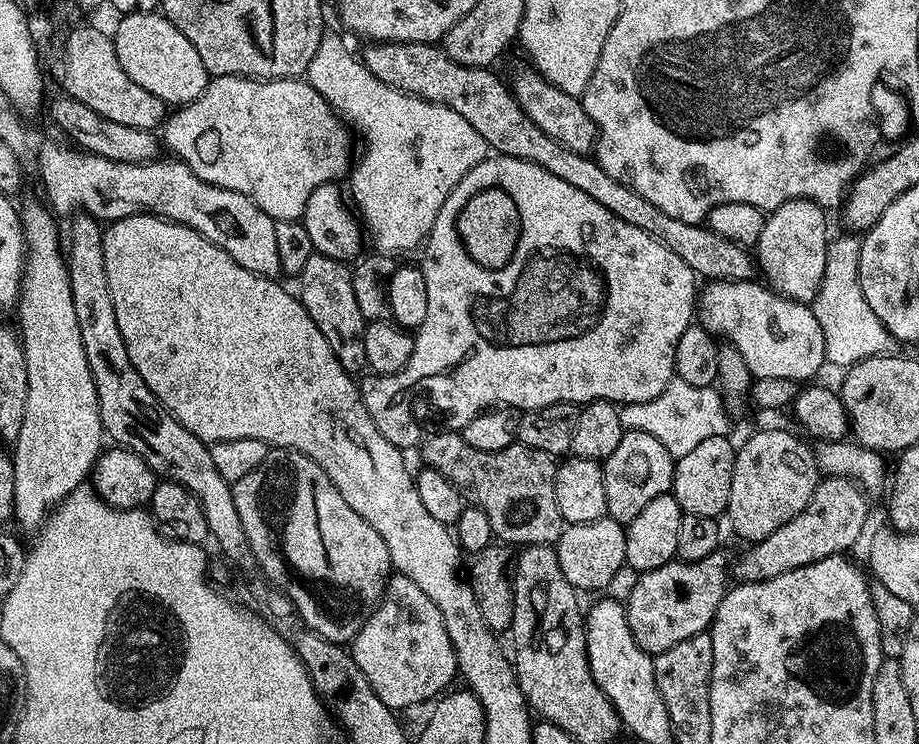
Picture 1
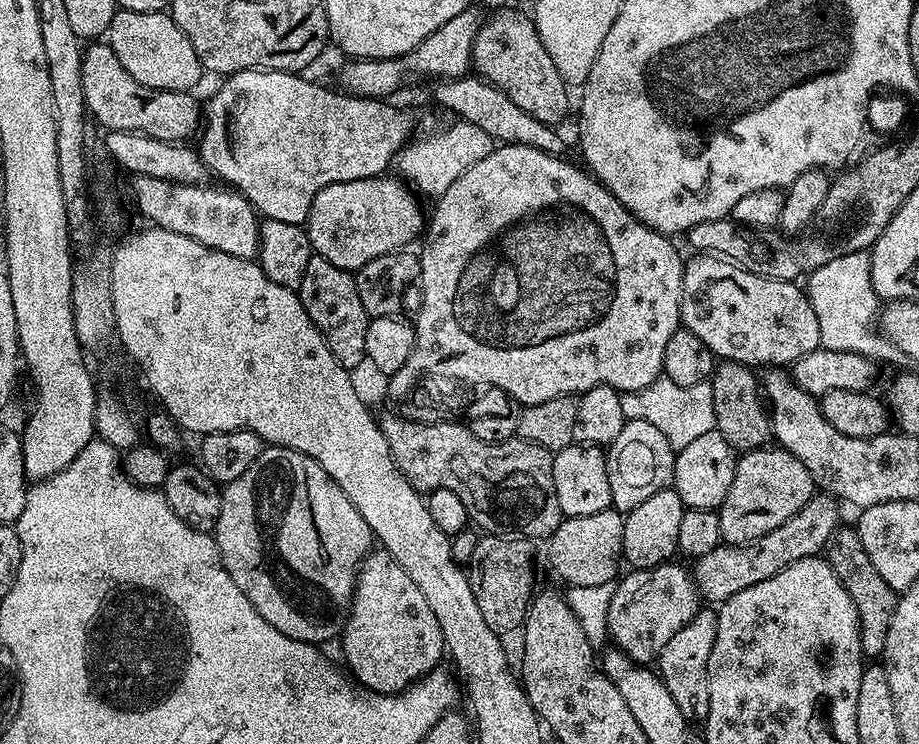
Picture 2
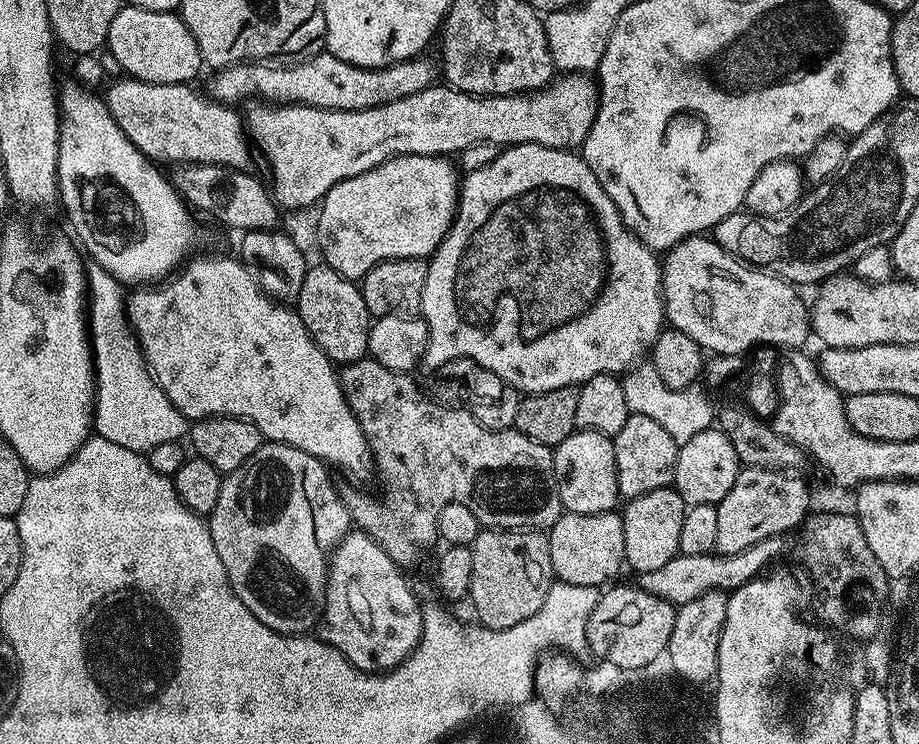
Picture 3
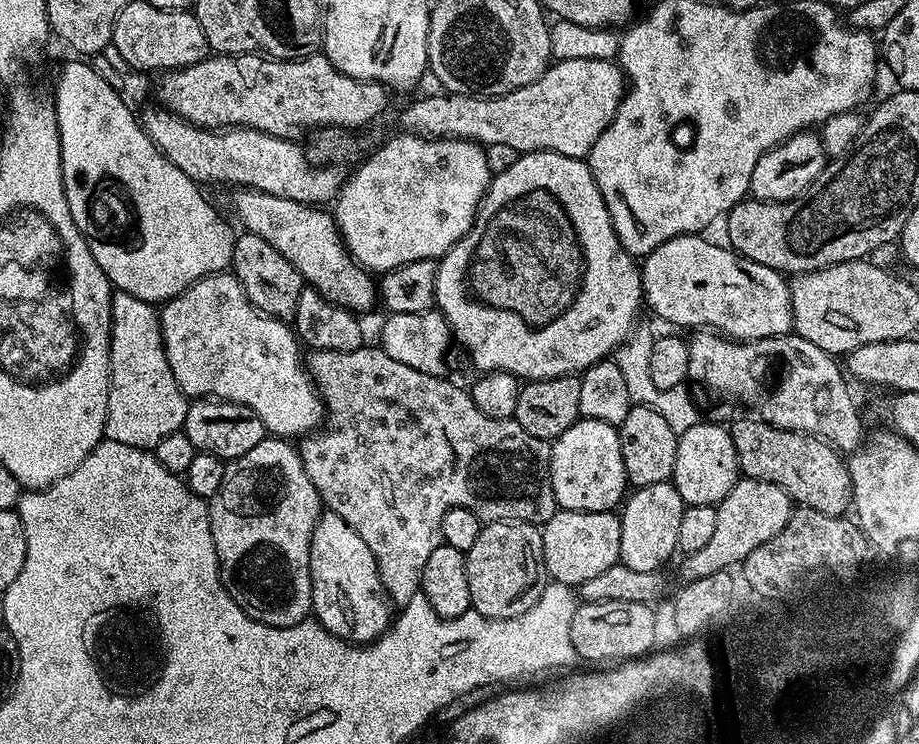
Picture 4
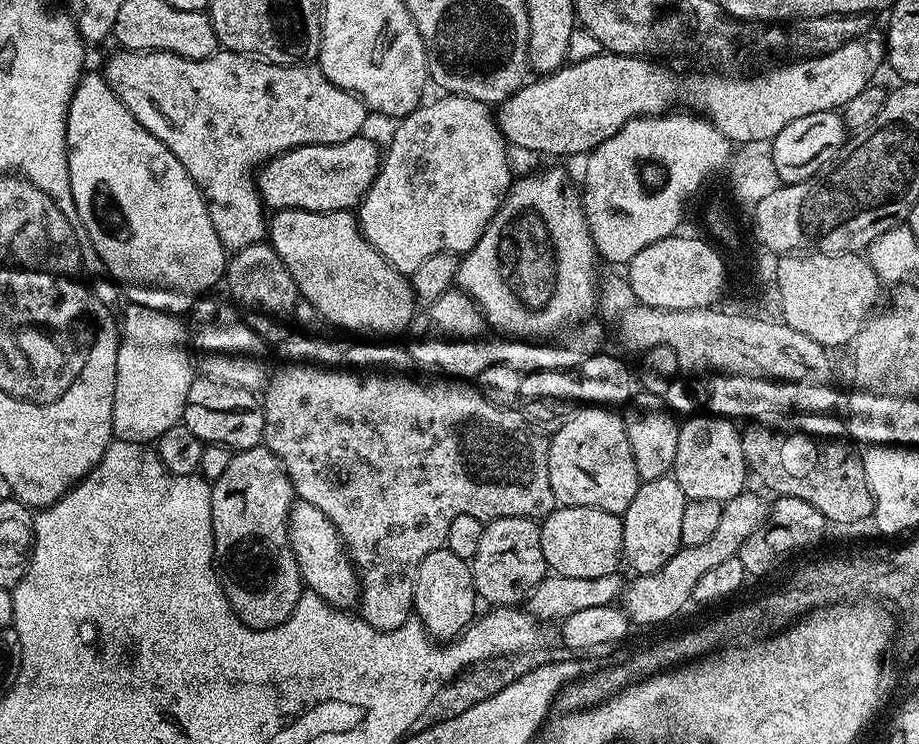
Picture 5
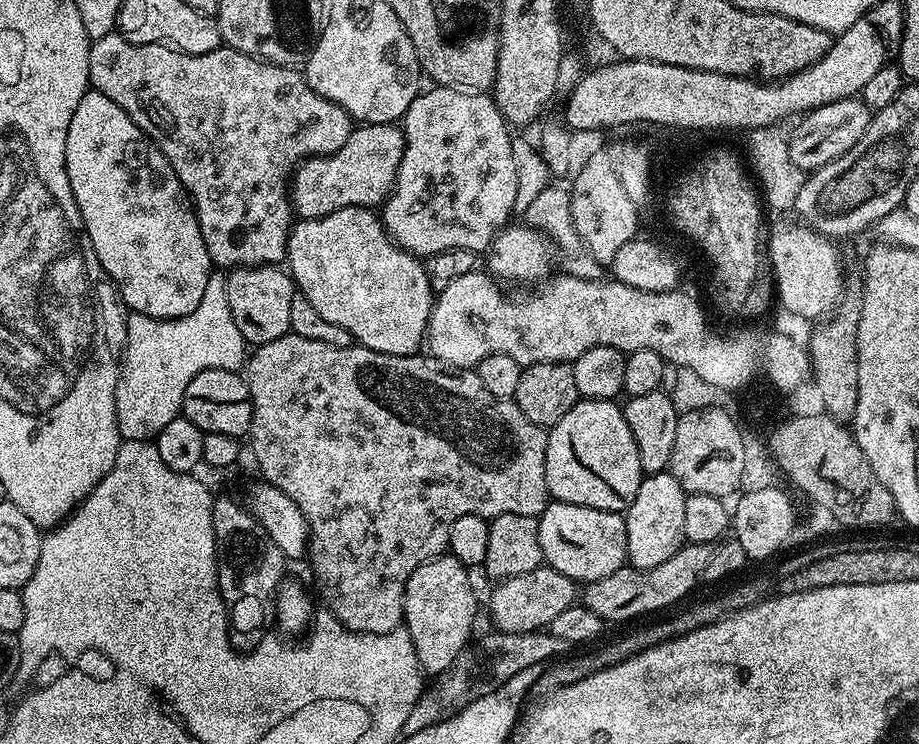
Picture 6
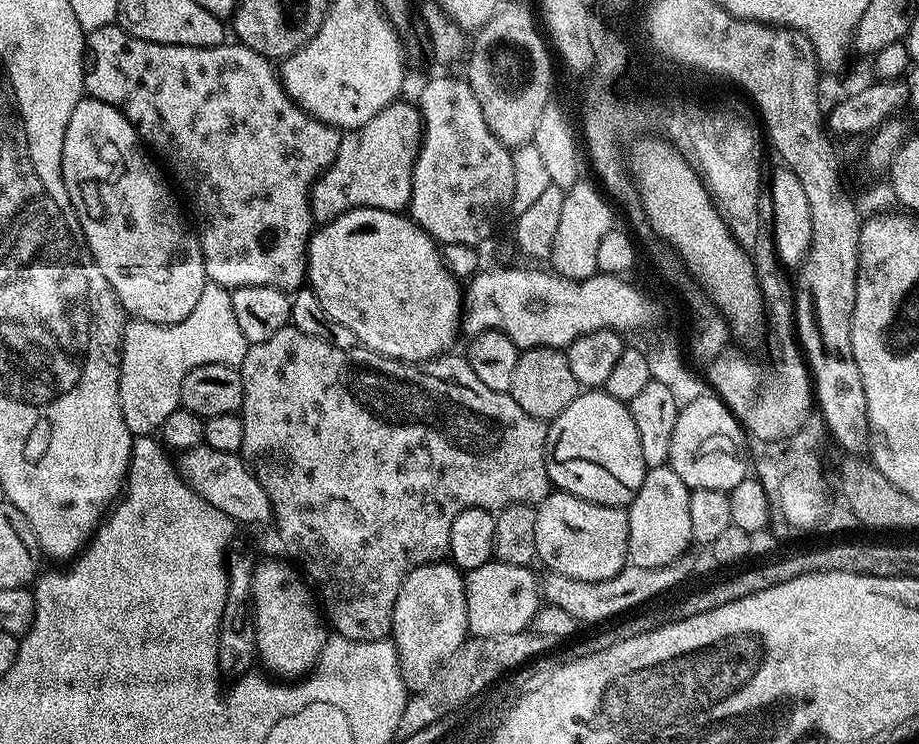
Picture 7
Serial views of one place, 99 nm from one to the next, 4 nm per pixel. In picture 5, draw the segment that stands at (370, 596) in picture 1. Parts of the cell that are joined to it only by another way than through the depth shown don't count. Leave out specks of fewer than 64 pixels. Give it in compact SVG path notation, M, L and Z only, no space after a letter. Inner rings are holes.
M263 446L233 454L222 478L212 484L212 529L220 585L234 614L248 628L276 628L286 622L294 606L298 606L298 598L306 591L288 537L288 515L293 503L292 483L282 462Z

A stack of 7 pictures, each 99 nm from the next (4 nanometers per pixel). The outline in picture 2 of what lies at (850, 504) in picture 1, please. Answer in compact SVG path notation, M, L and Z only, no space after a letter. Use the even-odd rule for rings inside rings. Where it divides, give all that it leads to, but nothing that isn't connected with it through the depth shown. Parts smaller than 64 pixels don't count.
M827 494L813 495L806 506L802 506L794 518L782 522L778 530L770 530L770 534L762 534L762 538L754 538L745 544L722 542L710 550L710 554L702 554L702 558L694 562L694 579L701 597L709 605L719 606L734 598L738 590L746 590L757 582L766 582L766 578L774 578L778 570L786 570L786 566L802 558L821 555L841 527L839 507L841 505Z

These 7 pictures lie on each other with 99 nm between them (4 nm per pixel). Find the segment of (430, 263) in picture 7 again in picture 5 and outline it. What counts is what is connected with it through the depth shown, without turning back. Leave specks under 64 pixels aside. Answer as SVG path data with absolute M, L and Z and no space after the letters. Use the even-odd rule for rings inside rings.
M281 208L276 216L267 221L266 236L272 249L286 262L286 270L290 270L290 278L294 278L297 293L309 300L317 317L332 324L341 324L348 332L361 332L361 337L368 338L373 332L376 338L396 338L412 323L412 317L418 311L418 301L412 292L409 277L403 272L394 270L366 242L360 232L359 219L351 211L311 212L301 208Z

